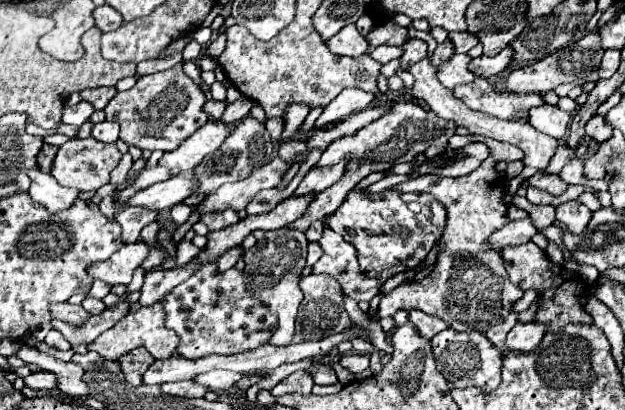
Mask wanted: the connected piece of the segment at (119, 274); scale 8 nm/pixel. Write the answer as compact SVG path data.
M141 240L133 242L133 244L123 244L111 258L89 266L87 274L91 278L107 282L109 286L129 284L135 268L141 266L141 262L147 258L147 254L149 254L149 246Z

